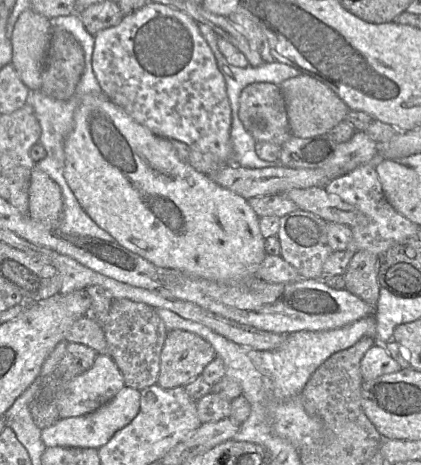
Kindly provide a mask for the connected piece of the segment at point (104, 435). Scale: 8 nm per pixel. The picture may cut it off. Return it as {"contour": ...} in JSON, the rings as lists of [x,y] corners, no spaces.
{"contour":[[[123,387],[110,401],[95,411],[77,417],[59,418],[54,424],[42,430],[41,439],[46,447],[81,447],[99,449],[113,435],[128,425],[139,413],[140,391]]]}

